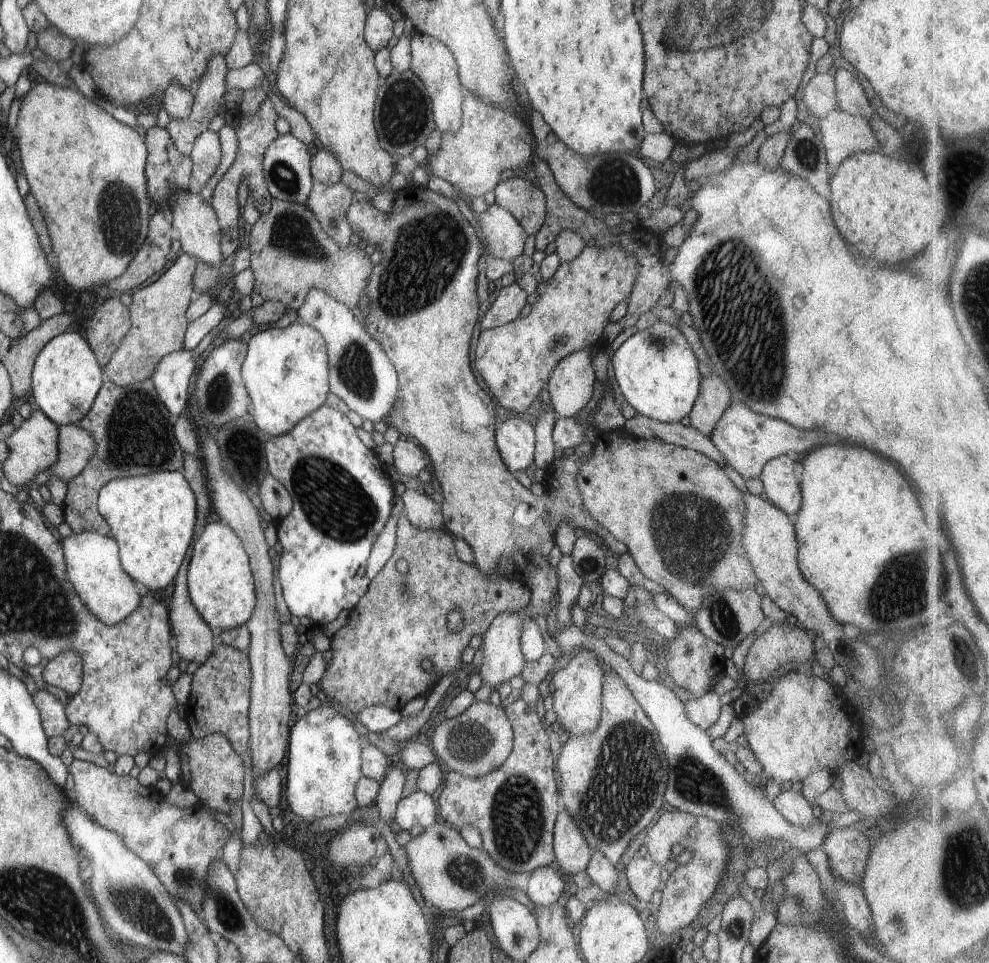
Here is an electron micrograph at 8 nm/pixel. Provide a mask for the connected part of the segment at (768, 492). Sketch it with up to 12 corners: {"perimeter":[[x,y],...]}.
{"perimeter":[[773,457],[758,476],[767,500],[786,515],[801,502],[793,463]]}

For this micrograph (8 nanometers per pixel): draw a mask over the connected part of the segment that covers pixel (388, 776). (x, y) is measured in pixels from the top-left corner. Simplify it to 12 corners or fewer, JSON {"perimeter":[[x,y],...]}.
{"perimeter":[[388,768],[373,802],[390,829],[405,775]]}

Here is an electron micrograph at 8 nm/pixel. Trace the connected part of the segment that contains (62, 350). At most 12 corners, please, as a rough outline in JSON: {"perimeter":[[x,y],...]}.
{"perimeter":[[73,330],[35,357],[30,402],[58,427],[76,424],[102,367]]}

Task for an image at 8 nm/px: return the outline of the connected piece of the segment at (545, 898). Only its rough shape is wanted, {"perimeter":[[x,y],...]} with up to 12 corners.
{"perimeter":[[534,868],[525,894],[535,906],[549,906],[563,892],[561,872]]}

